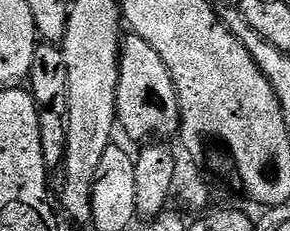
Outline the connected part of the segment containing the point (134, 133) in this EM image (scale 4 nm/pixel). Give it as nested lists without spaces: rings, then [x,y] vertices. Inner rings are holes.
[[[134,33],[122,40],[119,49],[119,76],[117,77],[117,101],[115,117],[121,131],[131,139],[147,141],[152,137],[167,137],[180,130],[177,89],[165,61],[157,57],[157,49]]]

